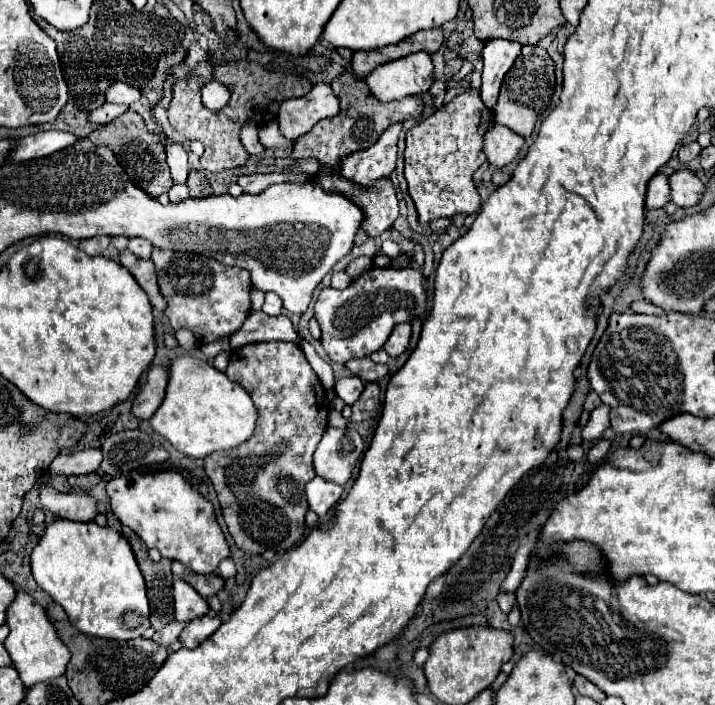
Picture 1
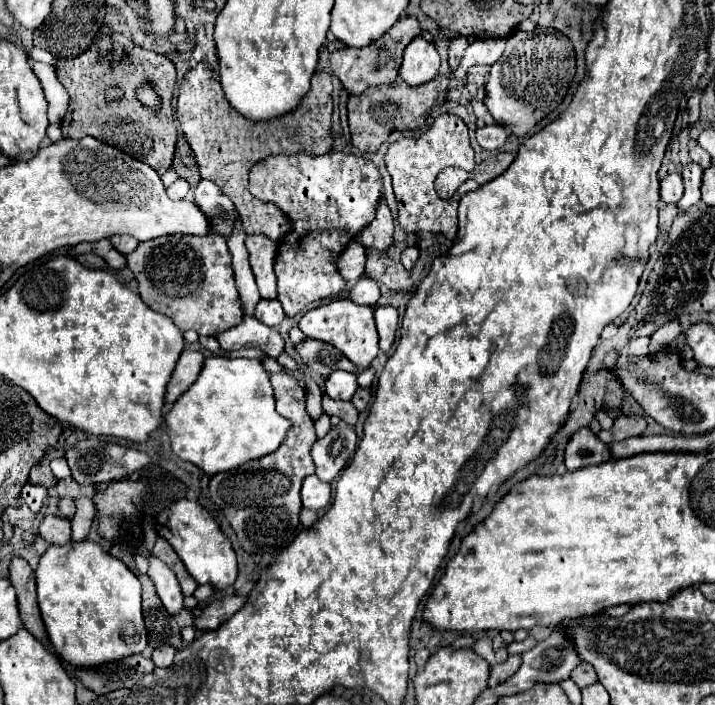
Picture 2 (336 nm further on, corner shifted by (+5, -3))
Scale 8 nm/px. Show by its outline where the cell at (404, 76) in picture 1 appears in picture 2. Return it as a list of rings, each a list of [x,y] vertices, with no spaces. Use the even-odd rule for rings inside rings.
[[[419,35],[405,49],[399,77],[407,85],[413,85],[413,87],[423,85],[437,75],[439,65],[441,65],[441,57],[437,53],[437,47]]]

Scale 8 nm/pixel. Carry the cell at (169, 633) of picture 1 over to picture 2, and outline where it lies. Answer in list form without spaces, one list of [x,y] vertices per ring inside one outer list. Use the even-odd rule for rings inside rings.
[[[159,645],[153,651],[155,667],[169,667],[173,663],[173,657],[175,657],[175,649],[171,645]]]

